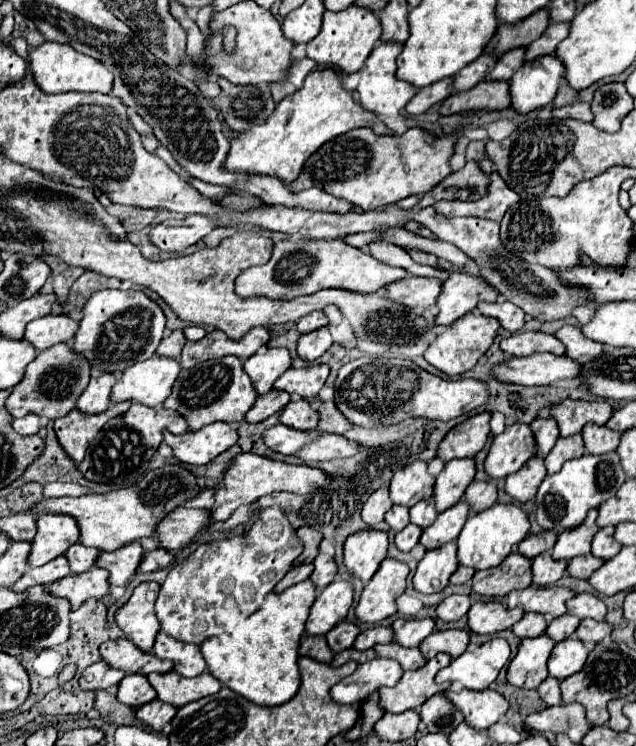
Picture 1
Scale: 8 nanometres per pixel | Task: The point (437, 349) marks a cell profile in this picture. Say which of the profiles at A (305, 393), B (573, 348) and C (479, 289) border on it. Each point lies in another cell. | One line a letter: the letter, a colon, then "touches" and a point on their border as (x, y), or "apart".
A: apart
B: apart
C: touches (462, 316)

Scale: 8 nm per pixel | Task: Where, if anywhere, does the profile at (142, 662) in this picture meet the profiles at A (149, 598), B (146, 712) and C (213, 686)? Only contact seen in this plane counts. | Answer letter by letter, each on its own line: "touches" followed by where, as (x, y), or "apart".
A: touches (138, 645)
B: apart
C: touches (159, 672)

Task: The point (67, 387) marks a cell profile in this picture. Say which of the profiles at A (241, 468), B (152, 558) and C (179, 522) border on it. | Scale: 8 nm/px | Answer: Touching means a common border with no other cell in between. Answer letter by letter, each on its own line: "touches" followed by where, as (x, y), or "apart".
A: apart
B: apart
C: apart

